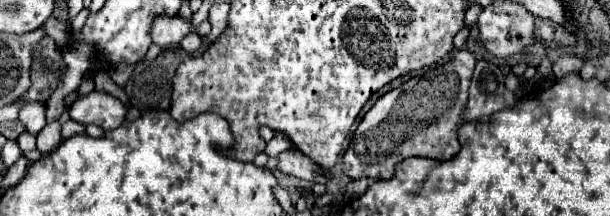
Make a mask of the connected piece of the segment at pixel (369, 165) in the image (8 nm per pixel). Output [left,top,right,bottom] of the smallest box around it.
[342,50,474,180]

